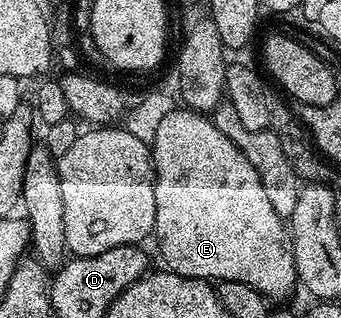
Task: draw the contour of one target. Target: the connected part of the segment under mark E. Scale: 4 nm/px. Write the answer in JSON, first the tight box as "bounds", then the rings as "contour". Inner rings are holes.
{"bounds":[150,106,298,302],"contour":[[[183,106],[173,107],[172,112],[162,118],[150,147],[152,168],[156,172],[154,240],[160,243],[160,256],[168,263],[165,264],[167,271],[209,282],[246,282],[246,286],[254,286],[254,290],[272,302],[298,288],[289,229],[266,199],[258,170],[250,166],[246,154],[216,128],[205,113]]]}

